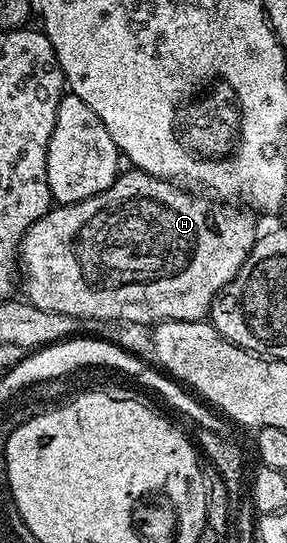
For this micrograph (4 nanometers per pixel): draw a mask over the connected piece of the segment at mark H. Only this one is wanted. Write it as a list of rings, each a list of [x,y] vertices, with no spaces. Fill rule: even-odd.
[[[129,168],[128,173],[121,172],[106,191],[94,195],[90,199],[82,199],[73,205],[56,205],[49,209],[26,235],[20,244],[20,263],[22,266],[22,293],[34,307],[42,311],[58,311],[60,315],[79,317],[81,322],[88,321],[129,321],[132,325],[148,325],[162,321],[203,321],[211,314],[212,303],[220,296],[223,289],[238,275],[242,263],[256,246],[258,228],[256,221],[248,213],[240,209],[231,209],[231,204],[217,203],[215,200],[204,202],[202,198],[195,197],[187,188],[173,183],[163,177],[155,177],[143,173],[140,169]]]

